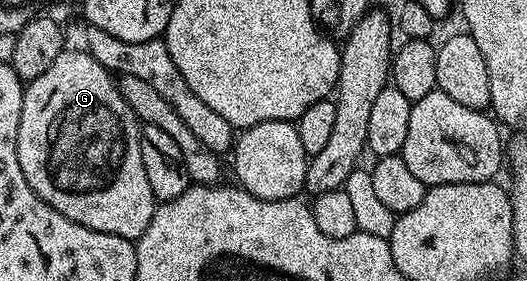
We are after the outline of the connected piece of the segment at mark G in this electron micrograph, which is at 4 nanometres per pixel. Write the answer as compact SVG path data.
M65 48L42 76L37 76L37 80L24 85L21 122L17 124L17 161L21 164L21 172L25 172L25 180L29 180L29 188L33 188L33 192L37 192L37 196L41 196L45 204L61 212L61 216L90 230L137 240L145 232L145 228L149 228L149 220L153 220L153 212L157 205L153 188L149 188L149 179L145 176L145 163L141 160L140 129L141 123L136 118L133 108L129 108L125 96L121 96L118 81L113 77L112 71L105 69L95 57L87 53L86 49Z

